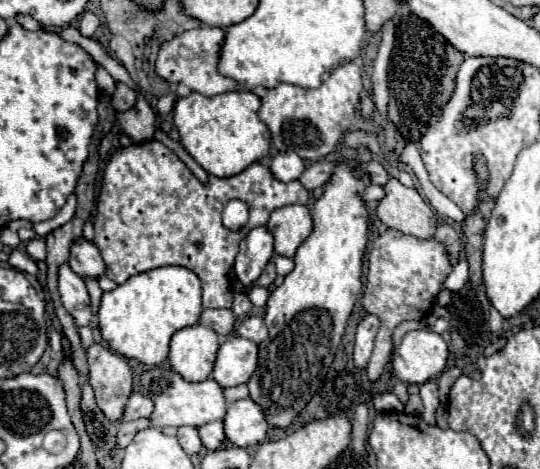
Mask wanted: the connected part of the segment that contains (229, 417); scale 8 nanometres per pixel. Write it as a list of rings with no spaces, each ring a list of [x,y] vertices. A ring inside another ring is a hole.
[[[249,397],[239,399],[227,407],[223,419],[225,439],[235,447],[249,447],[265,441],[267,433],[271,431],[269,423],[259,405],[255,405]]]

